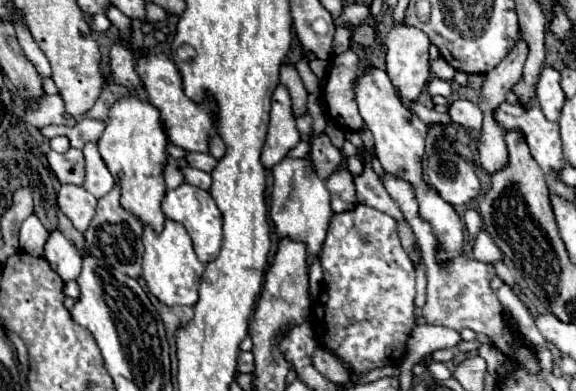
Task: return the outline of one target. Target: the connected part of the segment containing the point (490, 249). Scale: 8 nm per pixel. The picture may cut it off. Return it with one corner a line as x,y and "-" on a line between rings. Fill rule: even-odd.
484,230
476,236
476,244
474,244
472,254
480,262
496,262
496,260
502,260
502,252
498,250
498,246
492,242
492,238

